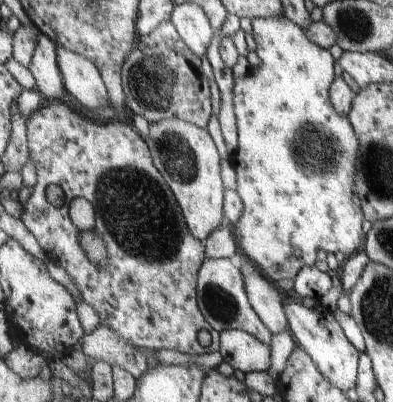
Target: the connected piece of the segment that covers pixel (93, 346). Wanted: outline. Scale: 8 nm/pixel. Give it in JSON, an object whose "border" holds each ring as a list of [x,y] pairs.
{"border":[[[107,325],[84,333],[80,348],[88,357],[95,361],[102,360],[113,369],[116,366],[126,368],[136,379],[141,378],[149,370],[145,354],[141,354],[136,345],[126,343]]]}

